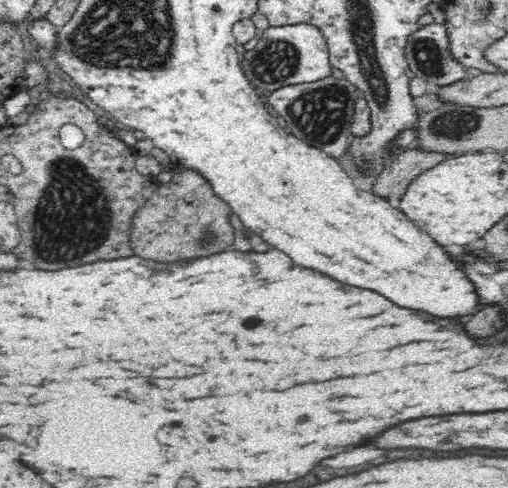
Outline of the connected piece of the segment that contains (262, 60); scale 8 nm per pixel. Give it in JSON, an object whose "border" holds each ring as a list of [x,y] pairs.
{"border":[[[287,24],[272,26],[262,31],[262,37],[254,48],[239,54],[239,65],[256,90],[275,91],[282,86],[316,82],[330,77],[329,54],[327,42],[319,28],[313,24]]]}

